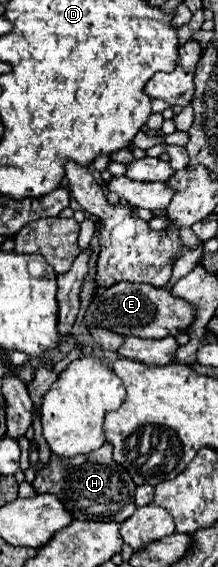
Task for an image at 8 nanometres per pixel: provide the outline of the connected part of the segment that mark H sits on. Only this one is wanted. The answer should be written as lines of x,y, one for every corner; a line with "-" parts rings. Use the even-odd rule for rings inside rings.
106,442
100,450
90,452
88,456
74,456
74,460
56,460
56,456
52,456
52,464
44,466
42,470
36,472
36,480
34,480
34,490
38,494
54,494
60,498
60,502
68,508
68,512
74,516
74,520
96,520
96,522
124,522
126,518
130,518
136,510
134,504
134,496
132,492
136,490
130,474
114,462
112,458
112,446

